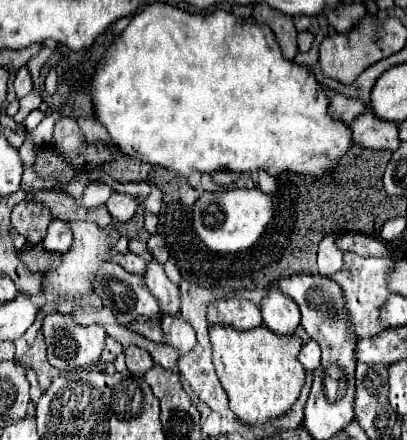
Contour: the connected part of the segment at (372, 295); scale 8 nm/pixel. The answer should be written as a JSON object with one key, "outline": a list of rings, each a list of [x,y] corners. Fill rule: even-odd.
{"outline":[[[345,254],[345,264],[343,270],[331,276],[335,282],[341,284],[345,298],[347,298],[347,310],[351,314],[351,324],[355,334],[359,336],[375,336],[383,328],[379,326],[379,306],[387,300],[387,286],[385,286],[385,274],[389,270],[389,260],[383,258],[359,258],[353,254]],[[349,270],[349,274],[345,272]]]}

